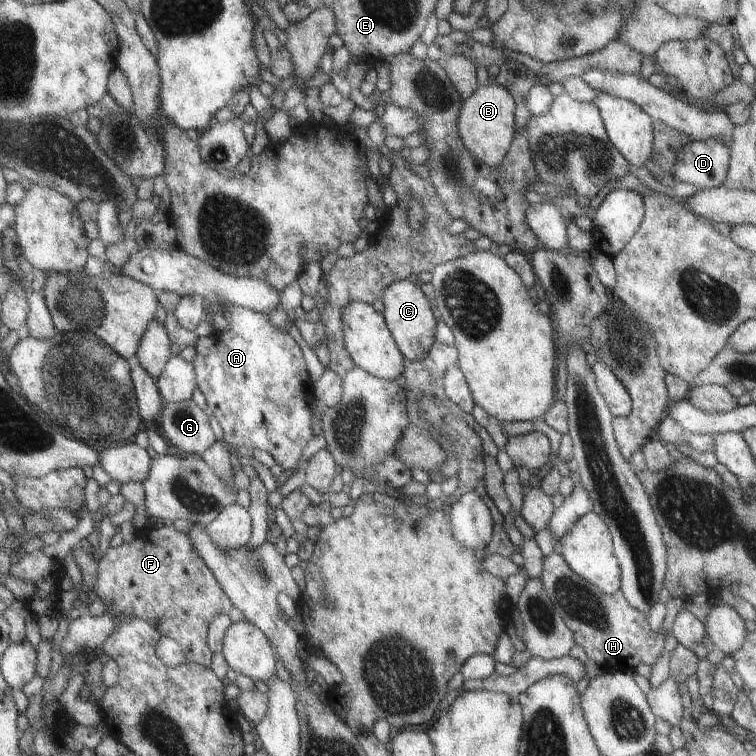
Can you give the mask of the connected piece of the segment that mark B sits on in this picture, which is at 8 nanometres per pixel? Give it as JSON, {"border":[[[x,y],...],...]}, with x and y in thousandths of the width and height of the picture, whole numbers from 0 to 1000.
{"border":[[[651,107],[643,114],[632,112],[632,116],[624,122],[624,127],[615,131],[607,159],[608,180],[614,184],[619,198],[624,200],[627,209],[635,210],[635,214],[651,222],[667,217],[677,187],[681,185],[681,176],[685,175],[681,140],[681,128],[676,120]]]}

